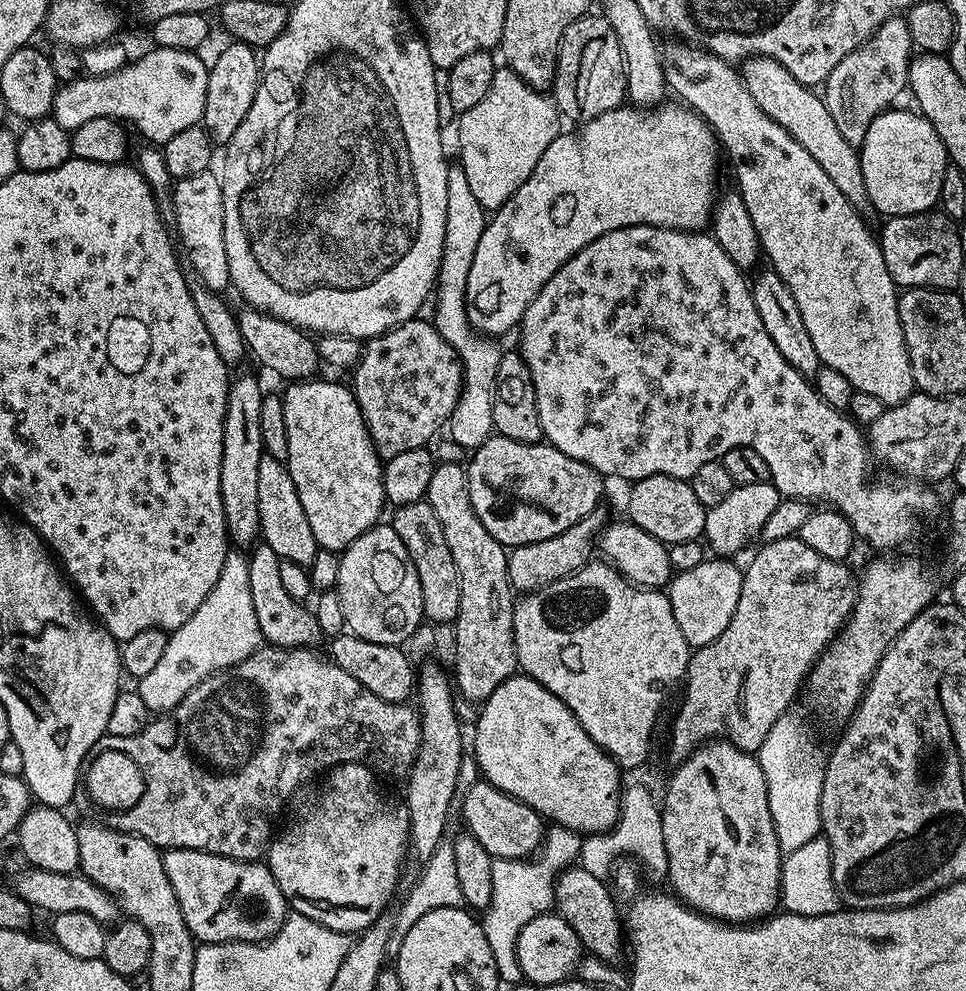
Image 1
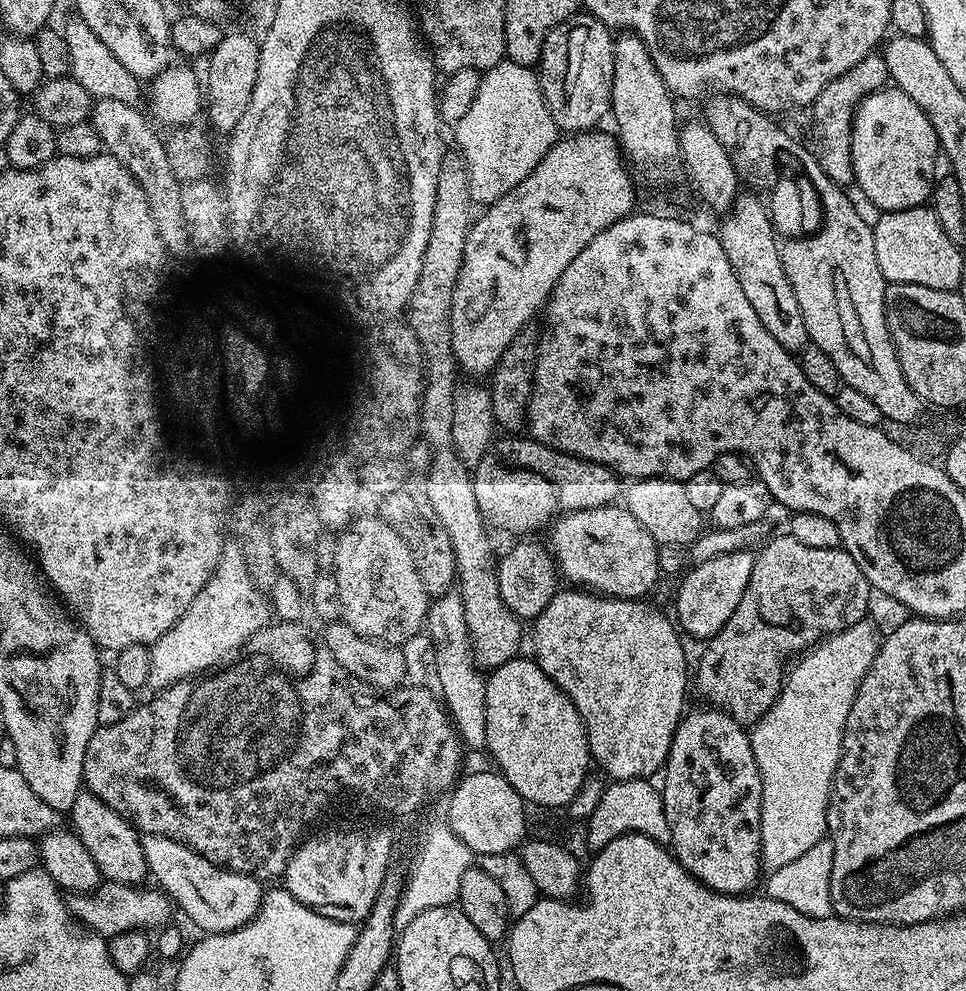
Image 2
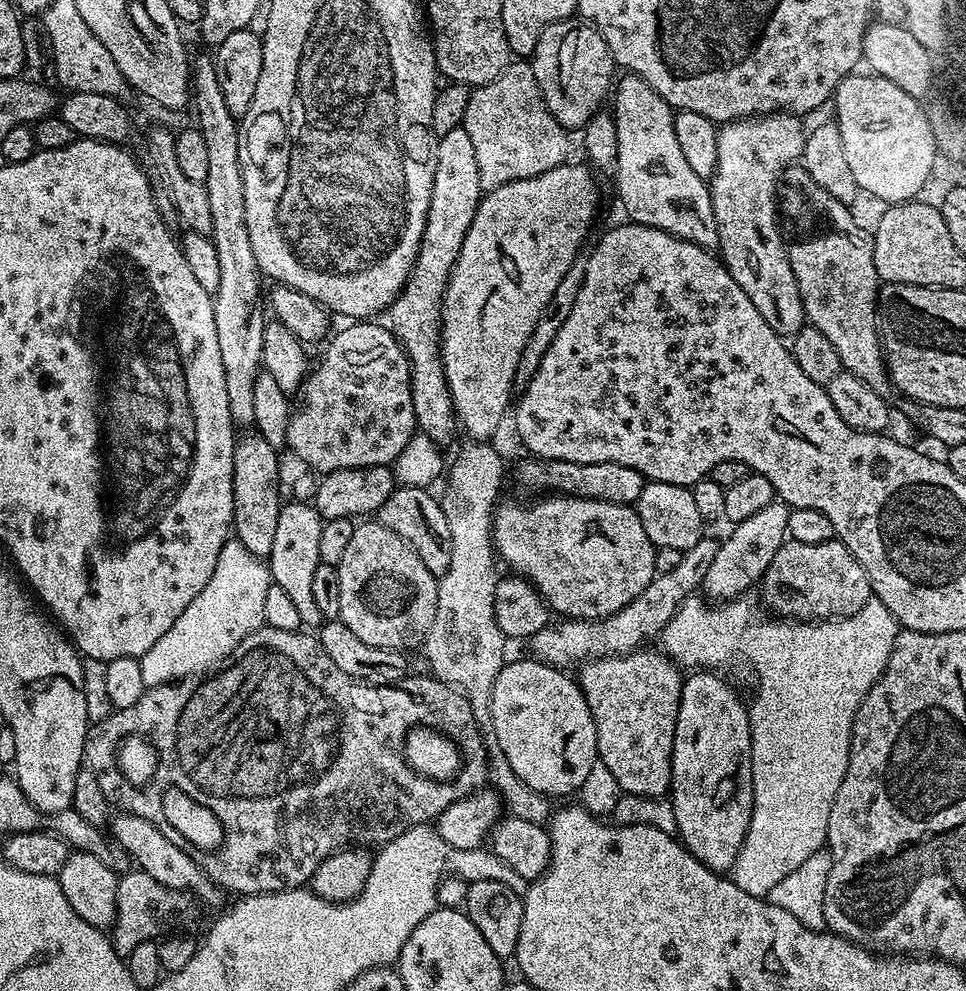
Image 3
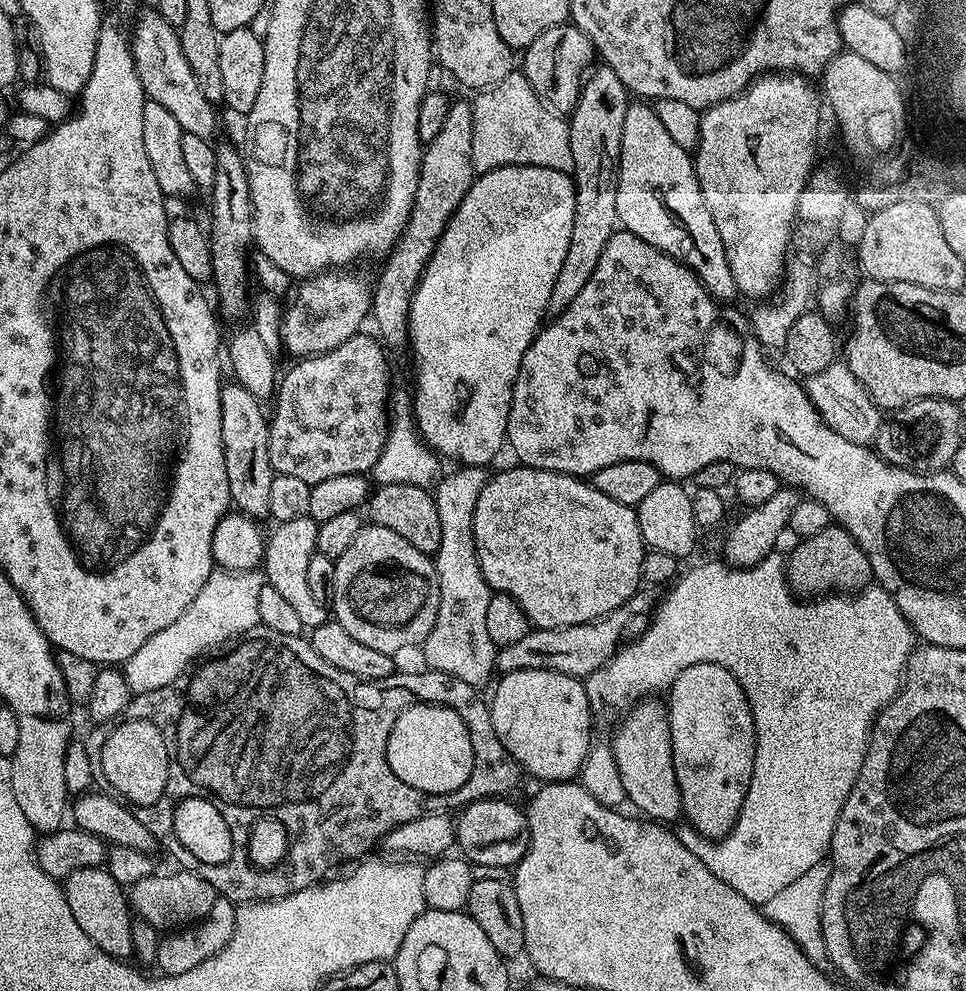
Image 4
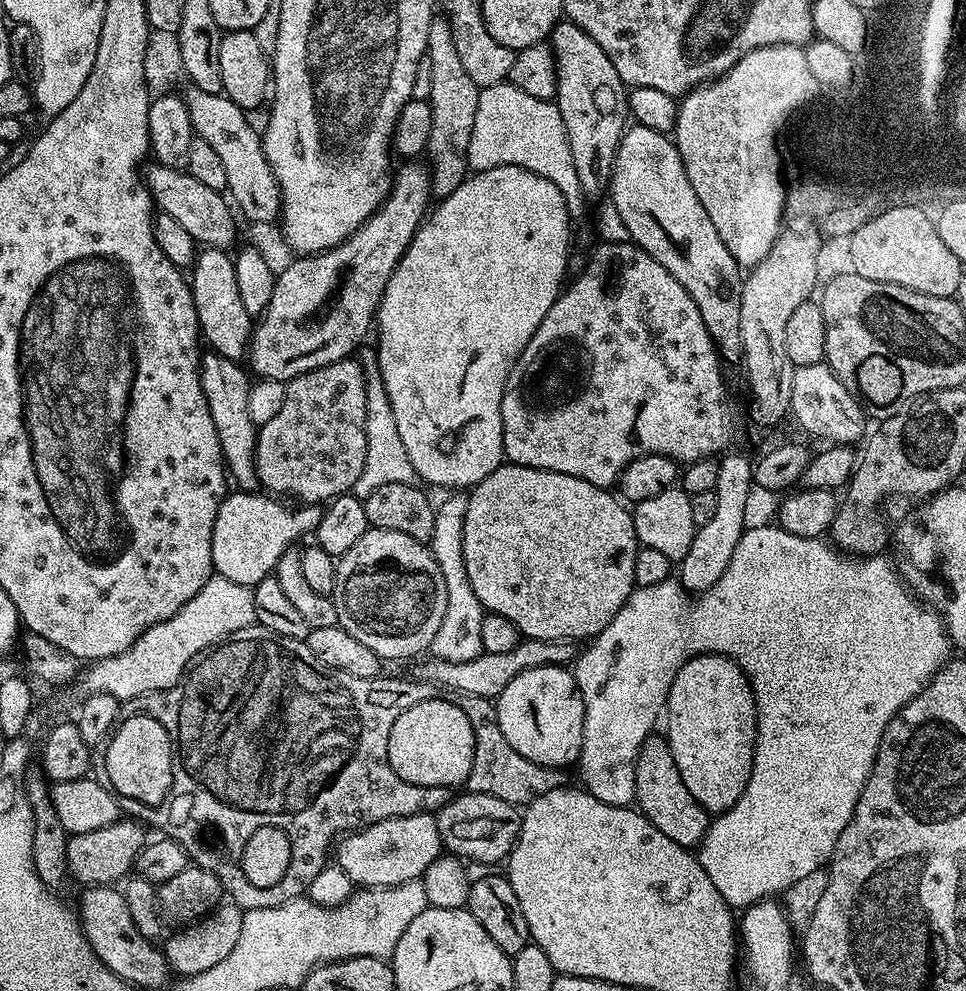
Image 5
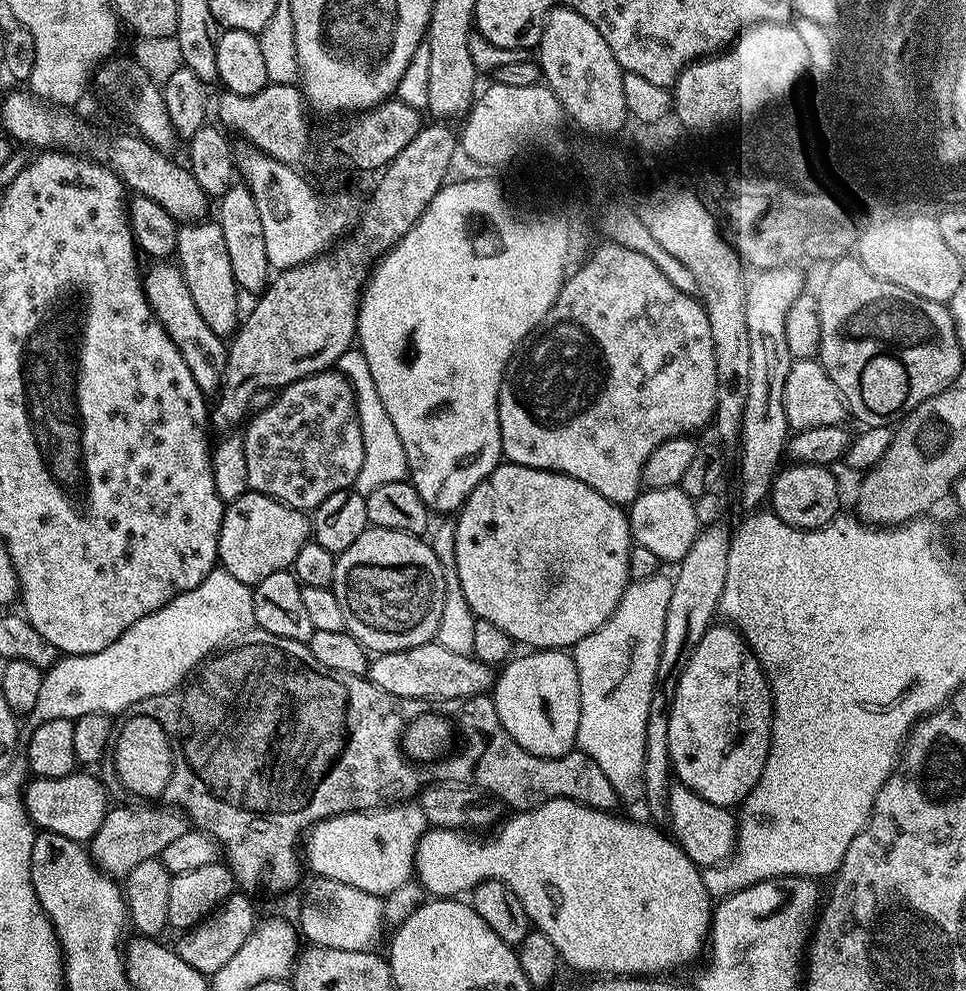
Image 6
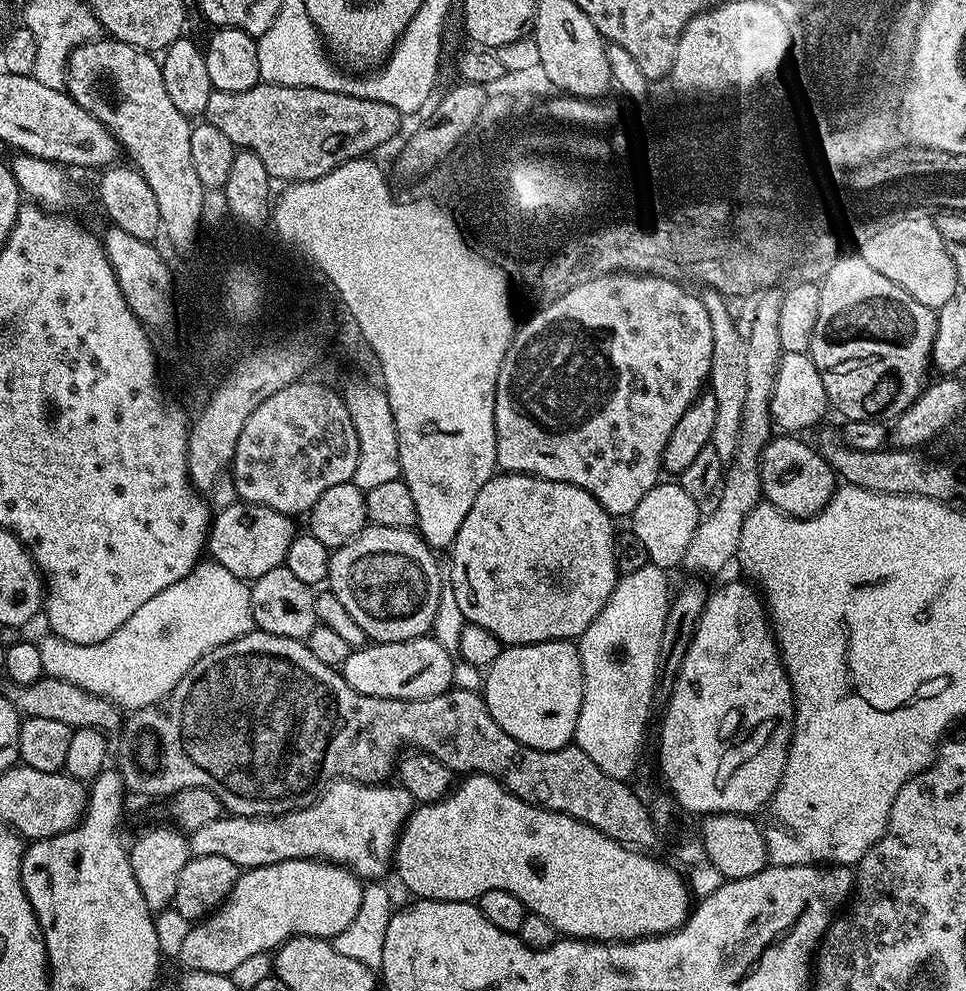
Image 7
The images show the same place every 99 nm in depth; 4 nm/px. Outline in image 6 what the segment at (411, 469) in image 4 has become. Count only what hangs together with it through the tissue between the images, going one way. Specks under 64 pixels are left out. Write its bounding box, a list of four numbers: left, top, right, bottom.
[334,346,408,496]

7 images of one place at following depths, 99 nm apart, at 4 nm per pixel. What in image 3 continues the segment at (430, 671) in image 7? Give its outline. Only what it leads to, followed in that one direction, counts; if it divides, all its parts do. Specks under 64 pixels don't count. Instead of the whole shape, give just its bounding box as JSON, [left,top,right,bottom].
[530,538,718,670]

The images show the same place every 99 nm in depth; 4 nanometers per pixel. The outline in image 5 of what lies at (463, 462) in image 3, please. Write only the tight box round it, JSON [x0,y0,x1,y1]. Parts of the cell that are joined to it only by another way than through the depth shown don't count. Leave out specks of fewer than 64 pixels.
[430,490,486,662]

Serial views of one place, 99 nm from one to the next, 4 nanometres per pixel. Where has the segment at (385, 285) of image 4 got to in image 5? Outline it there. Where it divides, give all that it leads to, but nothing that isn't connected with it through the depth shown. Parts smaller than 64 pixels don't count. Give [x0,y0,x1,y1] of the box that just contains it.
[426,19,480,198]

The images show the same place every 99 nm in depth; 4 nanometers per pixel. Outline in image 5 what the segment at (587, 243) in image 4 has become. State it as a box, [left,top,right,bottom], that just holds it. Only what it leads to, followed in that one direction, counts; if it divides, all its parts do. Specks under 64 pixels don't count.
[550,22,630,197]

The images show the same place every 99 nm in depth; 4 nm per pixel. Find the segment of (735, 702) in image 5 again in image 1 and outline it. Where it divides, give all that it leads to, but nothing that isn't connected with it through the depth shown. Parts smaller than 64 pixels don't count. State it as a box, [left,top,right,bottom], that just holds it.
[661,740,782,926]

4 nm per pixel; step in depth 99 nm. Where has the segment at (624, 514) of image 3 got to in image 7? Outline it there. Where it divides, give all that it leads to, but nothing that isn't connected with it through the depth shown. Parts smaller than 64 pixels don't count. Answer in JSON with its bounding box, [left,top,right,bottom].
[446,472,618,646]

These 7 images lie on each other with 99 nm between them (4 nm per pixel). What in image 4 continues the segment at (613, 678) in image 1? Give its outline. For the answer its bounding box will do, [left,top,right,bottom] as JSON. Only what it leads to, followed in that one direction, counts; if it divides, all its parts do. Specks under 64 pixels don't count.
[610,698,684,822]

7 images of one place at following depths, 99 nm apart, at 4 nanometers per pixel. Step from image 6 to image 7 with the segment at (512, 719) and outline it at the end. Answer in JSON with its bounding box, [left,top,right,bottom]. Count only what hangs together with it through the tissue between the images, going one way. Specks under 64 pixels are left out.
[482,640,584,752]

